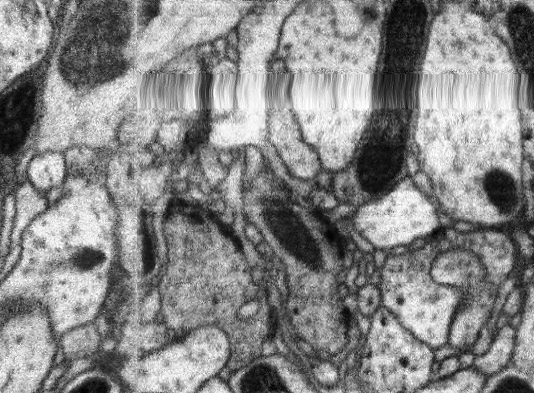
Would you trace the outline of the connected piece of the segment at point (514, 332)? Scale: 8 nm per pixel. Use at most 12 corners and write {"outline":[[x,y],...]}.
{"outline":[[507,324],[475,366],[493,376],[513,363],[518,329]]}

